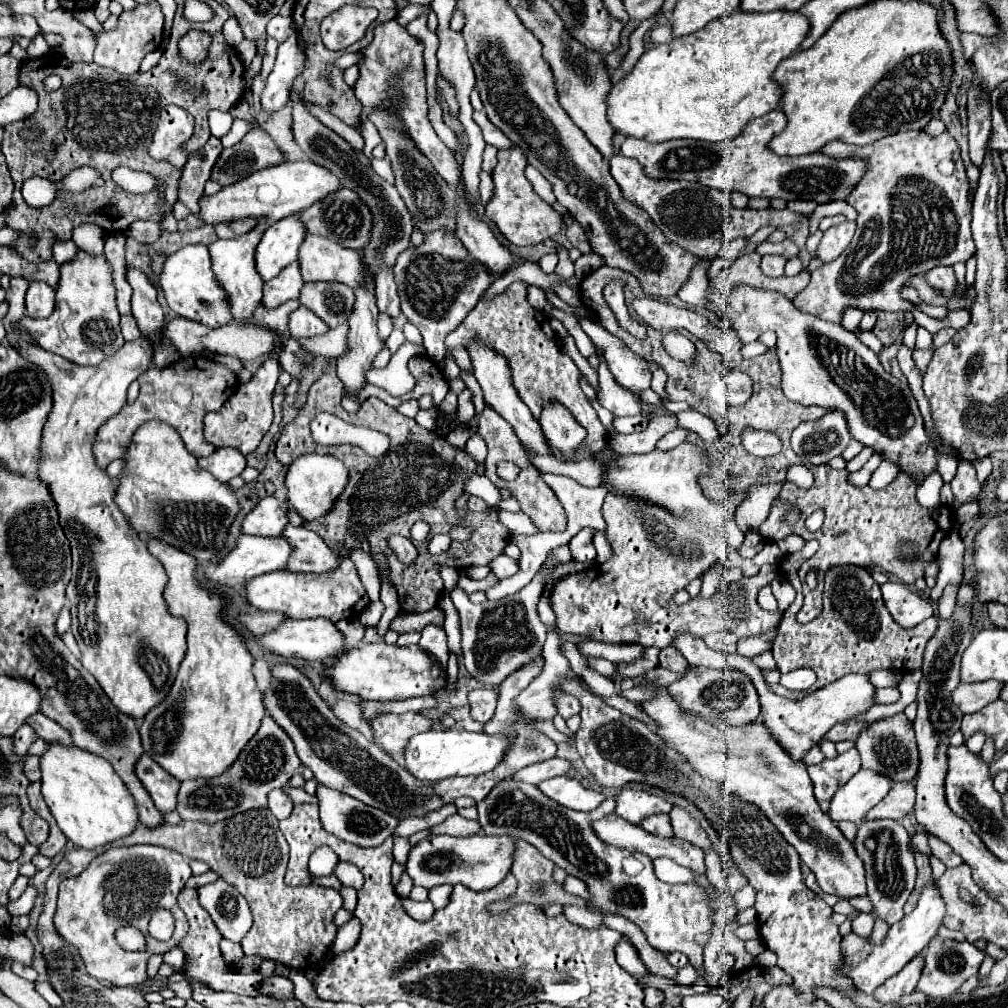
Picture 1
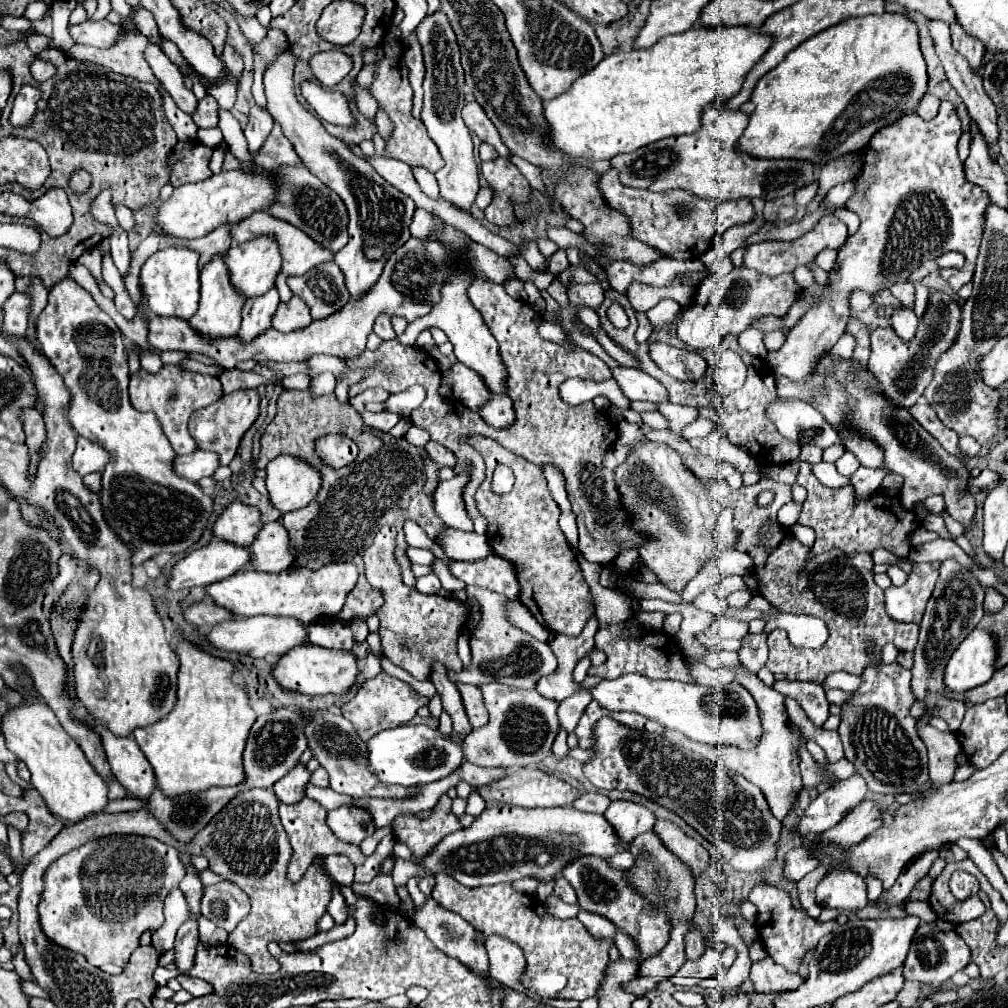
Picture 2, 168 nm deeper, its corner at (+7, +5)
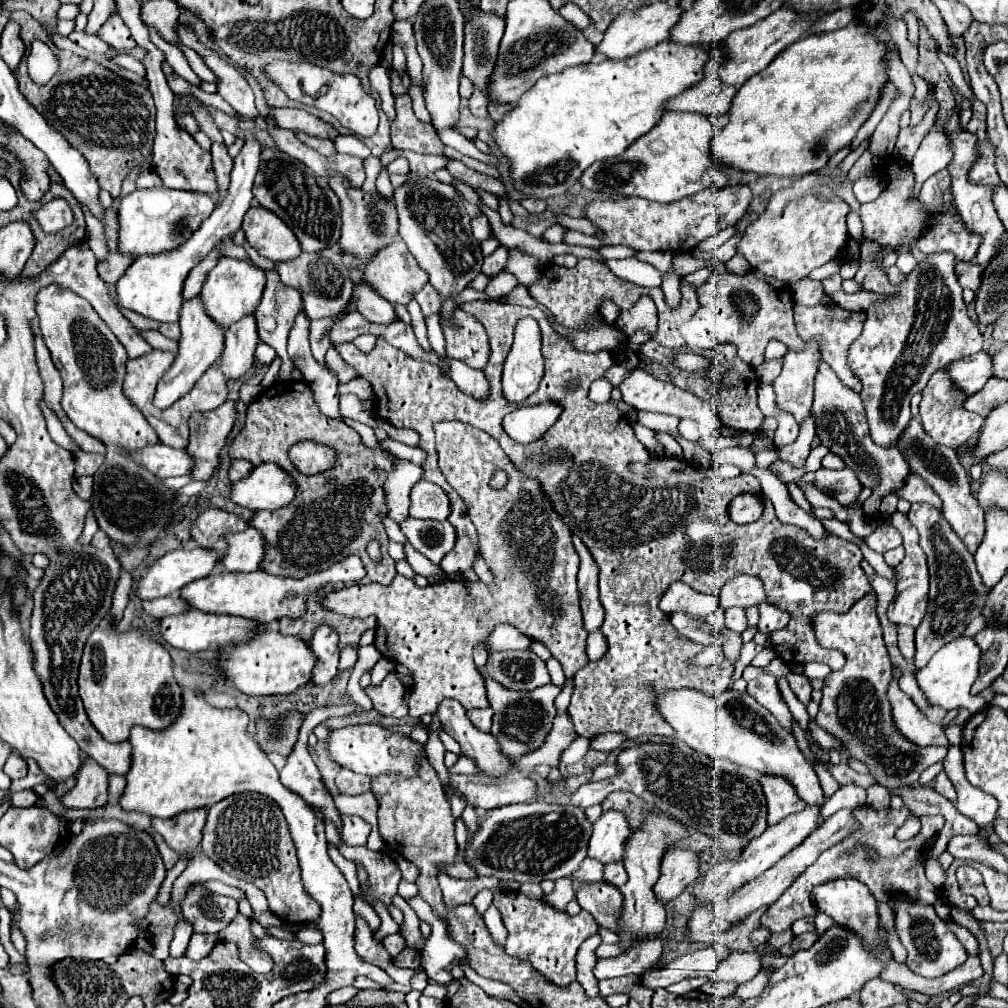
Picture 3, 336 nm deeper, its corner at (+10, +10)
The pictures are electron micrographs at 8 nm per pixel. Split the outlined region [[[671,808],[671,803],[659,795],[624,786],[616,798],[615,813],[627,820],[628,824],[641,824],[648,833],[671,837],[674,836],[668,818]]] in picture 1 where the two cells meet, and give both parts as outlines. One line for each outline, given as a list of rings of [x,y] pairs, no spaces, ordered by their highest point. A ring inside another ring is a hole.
[[[624,786],[616,798],[615,813],[627,820],[628,824],[640,825],[647,816],[669,814],[671,808],[671,803],[659,795]]]
[[[655,813],[654,816],[647,816],[647,818],[642,820],[641,827],[648,833],[654,833],[655,836],[674,836],[667,813]]]

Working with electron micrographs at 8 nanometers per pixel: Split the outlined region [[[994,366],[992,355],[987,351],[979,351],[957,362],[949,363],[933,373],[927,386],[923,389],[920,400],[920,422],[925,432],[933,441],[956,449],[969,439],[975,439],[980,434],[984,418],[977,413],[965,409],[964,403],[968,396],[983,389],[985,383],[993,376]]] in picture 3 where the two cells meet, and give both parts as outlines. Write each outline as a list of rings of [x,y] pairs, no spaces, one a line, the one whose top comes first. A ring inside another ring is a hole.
[[[979,351],[947,366],[949,378],[968,396],[983,389],[985,383],[993,376],[992,355],[987,351]]]
[[[947,367],[938,369],[929,378],[918,406],[922,427],[925,428],[925,432],[932,437],[933,441],[956,449],[969,439],[977,438],[983,426],[984,418],[965,409],[964,403],[967,397],[967,393],[957,387],[957,384],[953,383],[953,380],[949,378]]]

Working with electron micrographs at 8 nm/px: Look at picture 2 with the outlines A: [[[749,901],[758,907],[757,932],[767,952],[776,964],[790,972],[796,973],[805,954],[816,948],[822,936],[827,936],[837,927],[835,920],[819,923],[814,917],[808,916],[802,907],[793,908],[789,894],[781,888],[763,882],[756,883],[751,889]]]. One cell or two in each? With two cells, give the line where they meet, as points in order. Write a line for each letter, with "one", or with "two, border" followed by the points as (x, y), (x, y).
A: one

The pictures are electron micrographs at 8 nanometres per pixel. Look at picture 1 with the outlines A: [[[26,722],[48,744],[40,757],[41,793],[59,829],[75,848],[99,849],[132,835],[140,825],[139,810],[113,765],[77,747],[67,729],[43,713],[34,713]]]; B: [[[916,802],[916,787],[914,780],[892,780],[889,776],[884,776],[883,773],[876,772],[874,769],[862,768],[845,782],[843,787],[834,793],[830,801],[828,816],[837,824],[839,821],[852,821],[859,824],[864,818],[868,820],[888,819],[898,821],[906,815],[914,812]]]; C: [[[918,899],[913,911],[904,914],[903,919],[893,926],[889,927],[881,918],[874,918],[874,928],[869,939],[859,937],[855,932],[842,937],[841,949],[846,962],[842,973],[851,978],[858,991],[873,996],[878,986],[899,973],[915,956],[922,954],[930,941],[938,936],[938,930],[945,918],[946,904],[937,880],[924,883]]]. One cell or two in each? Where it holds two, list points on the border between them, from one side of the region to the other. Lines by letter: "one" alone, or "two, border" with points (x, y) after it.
A: two, border (48, 744), (56, 743), (62, 746), (75, 746)
B: two, border (895, 781), (887, 794), (866, 813), (866, 817)
C: two, border (889, 927), (883, 940), (878, 945), (868, 939)

